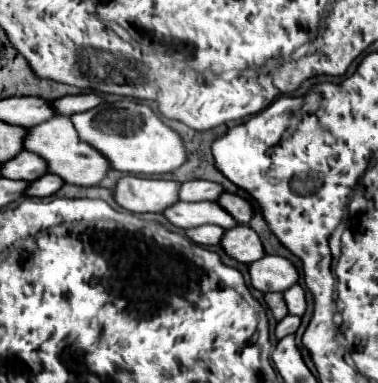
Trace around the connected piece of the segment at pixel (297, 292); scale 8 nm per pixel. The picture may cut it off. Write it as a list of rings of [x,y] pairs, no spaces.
[[[294,284],[290,290],[284,292],[284,300],[288,304],[288,312],[294,316],[304,316],[306,312],[306,292],[300,284]]]

